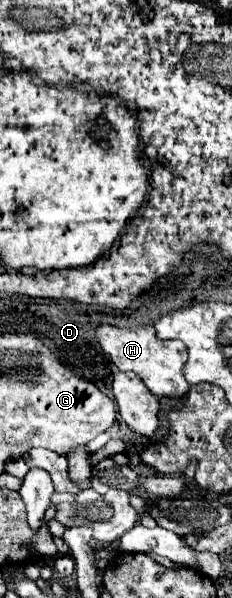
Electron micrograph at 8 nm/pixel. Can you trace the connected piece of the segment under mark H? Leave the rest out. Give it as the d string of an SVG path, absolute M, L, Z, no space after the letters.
M100 326L96 330L96 338L100 340L102 350L112 358L118 370L134 372L156 396L180 398L188 394L190 384L184 378L182 366L188 358L188 350L180 340L160 340L154 332L154 326L136 326L134 330L116 328L116 326Z

